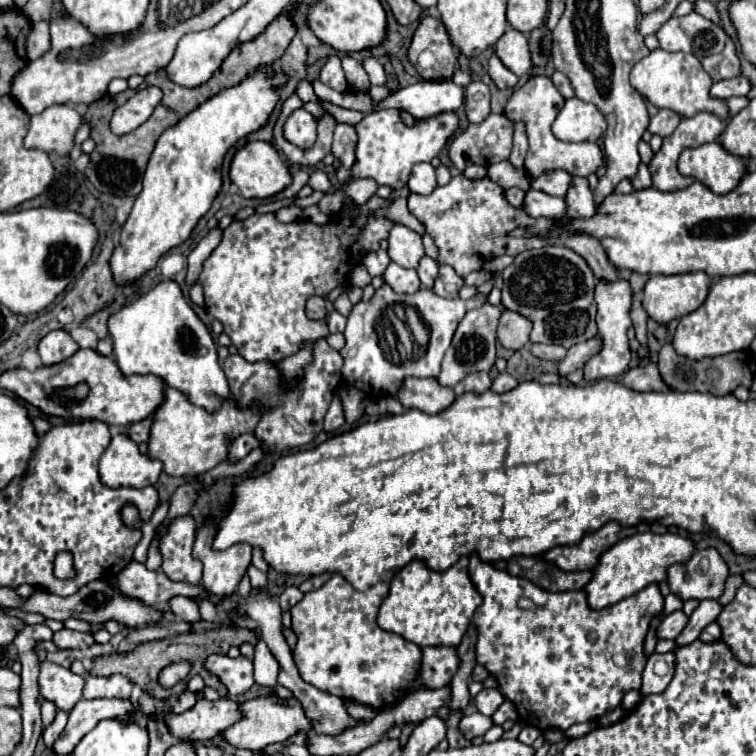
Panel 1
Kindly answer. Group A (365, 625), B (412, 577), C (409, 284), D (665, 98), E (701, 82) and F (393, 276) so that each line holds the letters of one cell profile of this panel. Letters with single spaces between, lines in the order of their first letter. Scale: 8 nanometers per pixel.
A
B
C F
D E

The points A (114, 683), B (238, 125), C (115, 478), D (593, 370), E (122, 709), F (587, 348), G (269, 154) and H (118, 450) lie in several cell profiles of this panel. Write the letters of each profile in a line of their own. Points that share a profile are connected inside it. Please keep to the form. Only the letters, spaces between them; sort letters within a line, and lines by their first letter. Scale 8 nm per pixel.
A
B
C H
D
E
F
G

